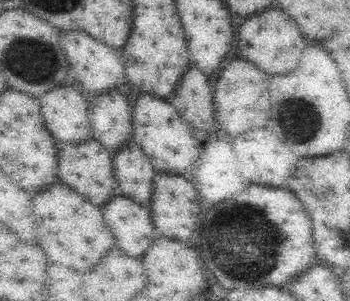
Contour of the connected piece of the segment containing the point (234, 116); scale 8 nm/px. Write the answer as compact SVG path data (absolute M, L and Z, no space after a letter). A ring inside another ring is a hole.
M234 53L224 64L208 75L213 102L213 117L217 126L215 131L226 138L231 138L236 133L241 133L256 126L265 126L267 122L266 109L268 108L268 74L258 68L257 63L244 60Z

